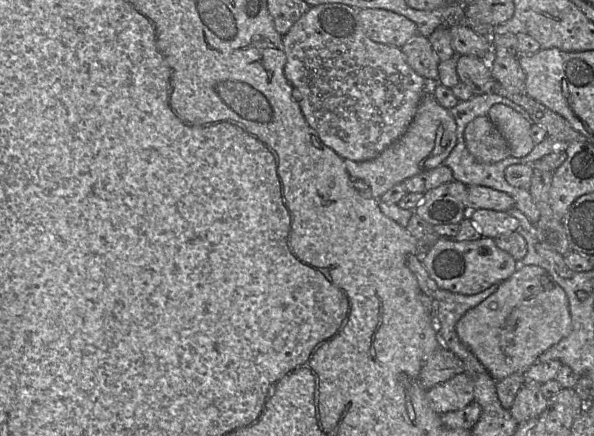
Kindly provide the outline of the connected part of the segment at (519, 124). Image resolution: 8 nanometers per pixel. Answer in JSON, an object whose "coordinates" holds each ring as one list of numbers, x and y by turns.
{"coordinates":[[497,104,490,108,487,117,497,127,510,148,510,157,524,157,535,144,530,135,532,122,509,106]]}

